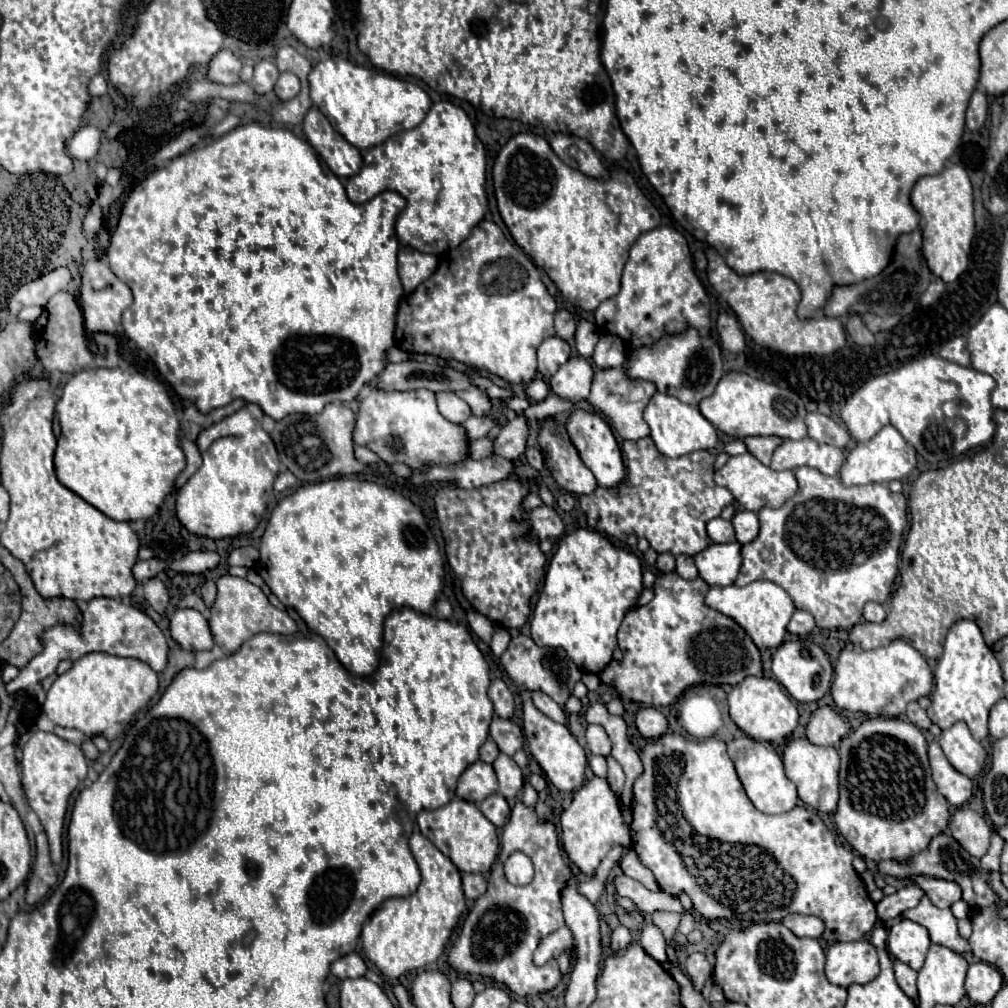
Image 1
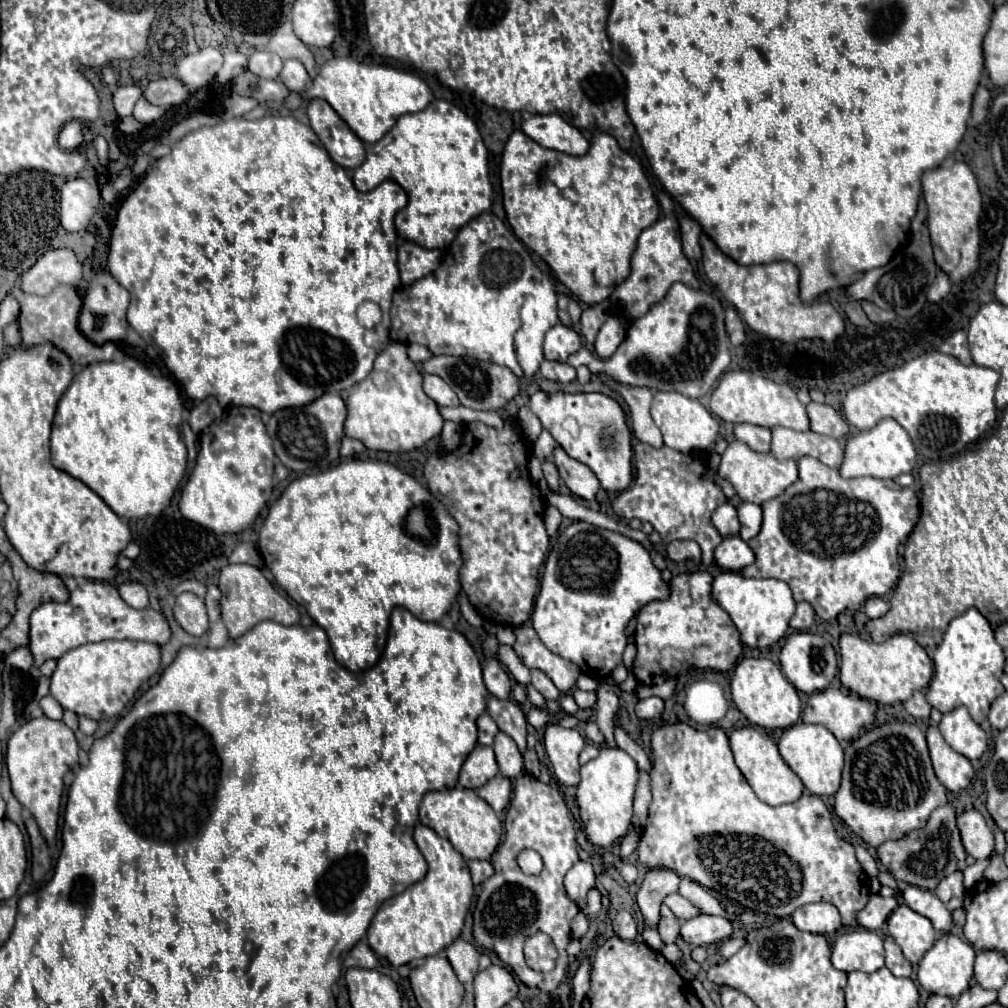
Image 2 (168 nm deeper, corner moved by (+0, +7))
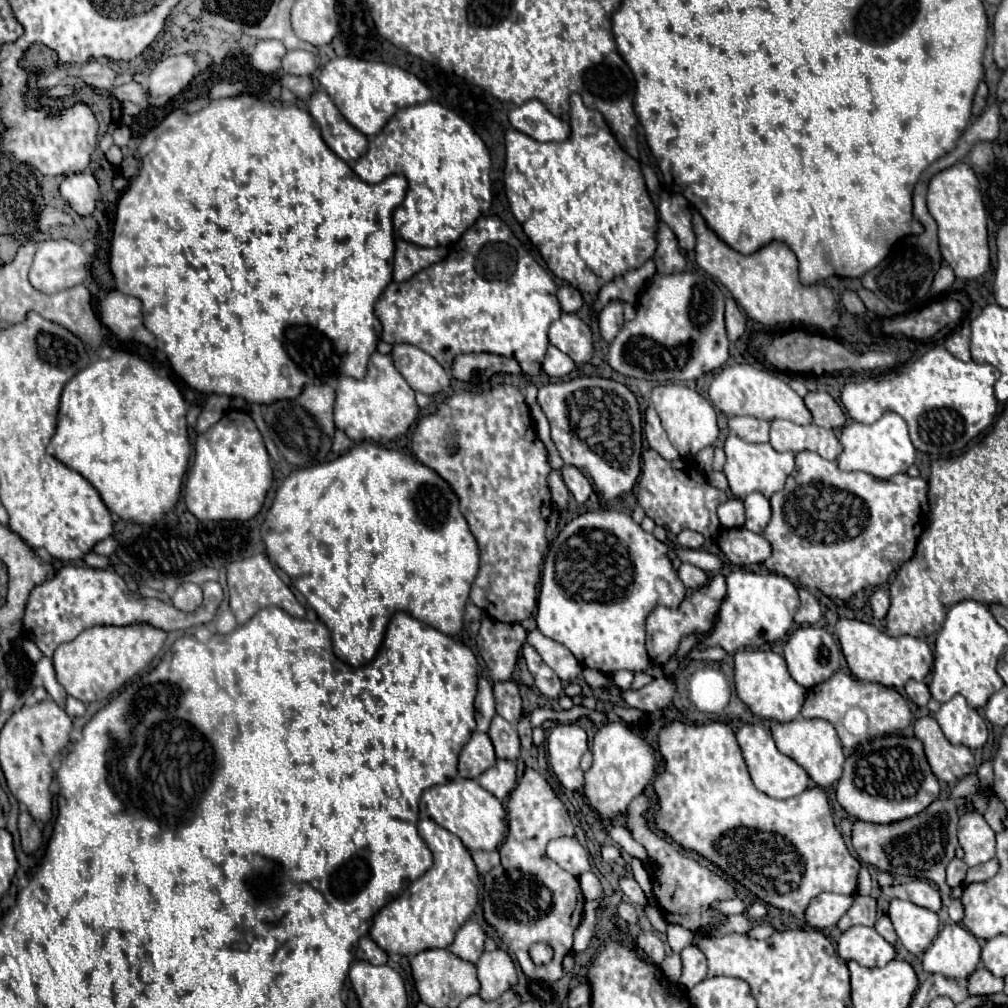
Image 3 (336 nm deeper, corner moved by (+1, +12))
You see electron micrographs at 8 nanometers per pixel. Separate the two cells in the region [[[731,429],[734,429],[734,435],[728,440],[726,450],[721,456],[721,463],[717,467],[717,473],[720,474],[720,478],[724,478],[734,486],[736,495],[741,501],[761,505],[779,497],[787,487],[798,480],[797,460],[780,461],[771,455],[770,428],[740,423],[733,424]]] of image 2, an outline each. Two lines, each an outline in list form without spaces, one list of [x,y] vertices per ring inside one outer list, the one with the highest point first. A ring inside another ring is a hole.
[[[748,423],[733,424],[734,429],[732,437],[735,440],[742,441],[748,445],[752,451],[759,453],[771,452],[771,429],[761,425],[752,425]]]
[[[734,438],[728,440],[726,450],[724,450],[721,457],[717,473],[720,474],[720,478],[724,478],[734,486],[736,495],[743,502],[761,505],[768,500],[779,497],[787,487],[798,480],[797,460],[780,461],[774,455],[771,455],[771,452],[759,453],[752,451],[748,445]]]

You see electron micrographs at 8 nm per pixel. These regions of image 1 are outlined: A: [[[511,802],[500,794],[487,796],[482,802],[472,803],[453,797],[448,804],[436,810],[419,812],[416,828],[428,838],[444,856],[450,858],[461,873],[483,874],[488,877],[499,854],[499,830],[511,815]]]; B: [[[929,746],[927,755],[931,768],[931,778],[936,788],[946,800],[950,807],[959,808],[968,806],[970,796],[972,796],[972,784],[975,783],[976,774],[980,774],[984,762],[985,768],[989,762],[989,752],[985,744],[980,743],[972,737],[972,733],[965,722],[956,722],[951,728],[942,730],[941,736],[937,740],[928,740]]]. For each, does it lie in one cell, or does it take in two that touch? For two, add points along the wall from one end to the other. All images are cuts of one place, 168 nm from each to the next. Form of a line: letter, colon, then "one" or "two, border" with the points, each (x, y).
A: two, border (477, 803), (476, 807), (479, 811), (498, 830)
B: two, border (935, 740), (938, 742), (947, 760), (961, 773), (974, 780)

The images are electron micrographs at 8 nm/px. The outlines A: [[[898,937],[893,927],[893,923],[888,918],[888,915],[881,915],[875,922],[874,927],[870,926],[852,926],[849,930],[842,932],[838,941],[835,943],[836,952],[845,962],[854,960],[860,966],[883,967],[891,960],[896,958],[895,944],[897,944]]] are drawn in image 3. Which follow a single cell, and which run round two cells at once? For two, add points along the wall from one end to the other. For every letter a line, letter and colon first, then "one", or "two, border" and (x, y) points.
A: two, border (874, 926), (874, 929), (894, 947)

